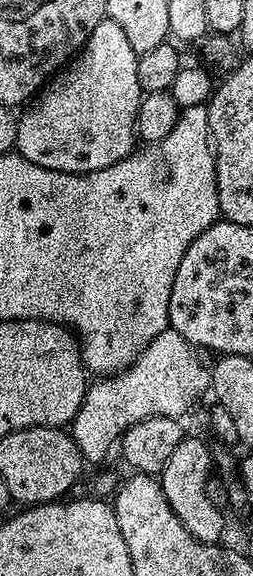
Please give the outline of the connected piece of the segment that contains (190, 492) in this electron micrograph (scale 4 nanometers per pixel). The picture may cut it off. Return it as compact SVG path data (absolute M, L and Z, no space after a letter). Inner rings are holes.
M187 435L180 442L180 446L172 450L172 458L168 458L160 473L160 483L164 490L164 498L168 498L168 506L172 506L176 518L184 522L188 534L205 544L219 543L223 539L222 531L226 528L224 512L212 506L205 493L205 484L212 475L213 468L211 445L208 446L204 441Z

